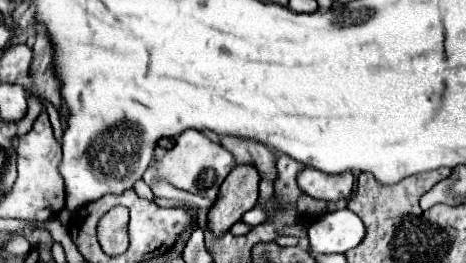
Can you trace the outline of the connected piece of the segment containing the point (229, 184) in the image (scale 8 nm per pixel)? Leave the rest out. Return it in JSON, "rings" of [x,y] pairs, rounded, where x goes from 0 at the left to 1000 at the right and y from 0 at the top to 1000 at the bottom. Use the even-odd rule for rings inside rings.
{"rings":[[[509,627],[479,688],[457,787],[444,810],[444,863],[461,901],[483,894],[517,817],[552,772],[556,658],[534,627]]]}

